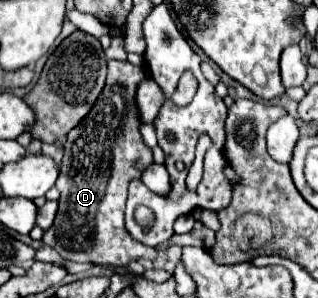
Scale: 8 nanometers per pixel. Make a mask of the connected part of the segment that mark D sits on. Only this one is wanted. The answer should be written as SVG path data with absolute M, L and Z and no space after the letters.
M109 60L107 62L107 82L103 92L99 94L95 106L91 112L67 134L65 140L65 154L61 164L61 174L55 182L55 186L61 192L59 198L59 210L55 216L53 226L43 234L43 242L53 246L57 254L63 260L69 262L91 262L91 264L109 264L109 266L127 266L135 262L137 258L155 260L157 250L149 248L137 240L133 240L123 222L125 212L125 200L127 200L127 184L133 178L139 178L145 166L153 162L151 148L145 146L141 134L139 134L139 112L135 106L135 88L145 78L145 70L141 66L133 66L129 62L121 60Z

